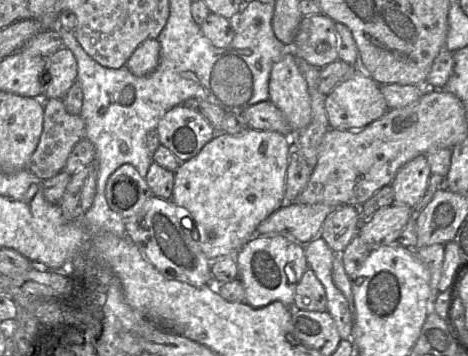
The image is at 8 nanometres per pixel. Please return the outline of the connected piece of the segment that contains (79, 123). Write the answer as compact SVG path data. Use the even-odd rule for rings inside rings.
M62 99L42 101L44 107L43 130L26 169L39 179L46 180L63 171L73 147L85 138L85 124L80 115L72 115L66 111Z

